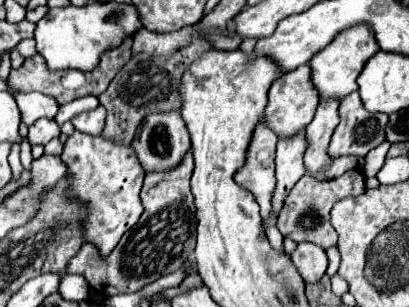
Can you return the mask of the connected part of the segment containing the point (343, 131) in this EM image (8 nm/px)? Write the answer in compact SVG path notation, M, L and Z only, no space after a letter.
M351 92L339 106L341 122L333 132L329 154L343 156L353 154L363 158L371 148L385 140L387 114L371 114L363 108L359 92Z

